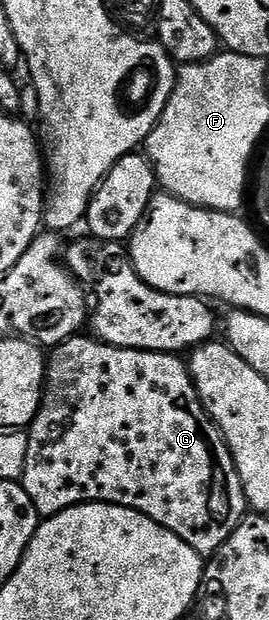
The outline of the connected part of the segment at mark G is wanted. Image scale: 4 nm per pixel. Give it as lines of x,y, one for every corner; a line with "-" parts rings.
75,335
59,345
53,346
46,366
45,388
42,402
34,421
28,426
28,459
20,478
24,491
32,499
43,518
56,515
73,505
85,505
91,501
103,501
106,505
123,505
129,509
140,511
148,515
156,523
160,523
168,531
172,531
184,543
188,543
198,553
217,554
226,541
237,531
242,518
247,516
246,492
242,486
240,475
234,466
234,457
217,423
206,412
205,404
198,397
198,388
194,386
194,379
190,375
187,362
181,356
173,353
153,353
143,349
121,349
115,345
106,345
93,335

